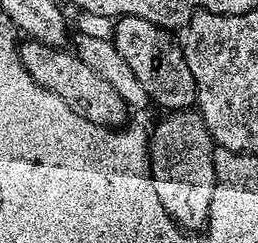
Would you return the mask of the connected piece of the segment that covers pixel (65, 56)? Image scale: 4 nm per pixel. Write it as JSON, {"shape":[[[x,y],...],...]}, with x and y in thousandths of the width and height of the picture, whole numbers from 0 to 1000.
{"shape":[[[105,156],[74,189],[74,259],[85,263],[93,300],[128,321],[128,337],[221,387],[221,403],[236,403],[236,420],[252,420],[252,436],[267,436],[283,469],[395,527],[461,535],[496,506],[500,449],[469,387],[453,387],[453,370],[438,370],[438,354],[422,354],[407,321],[360,305],[360,288],[345,288],[345,272],[329,272],[329,255],[314,255],[287,210],[209,198]]]}

